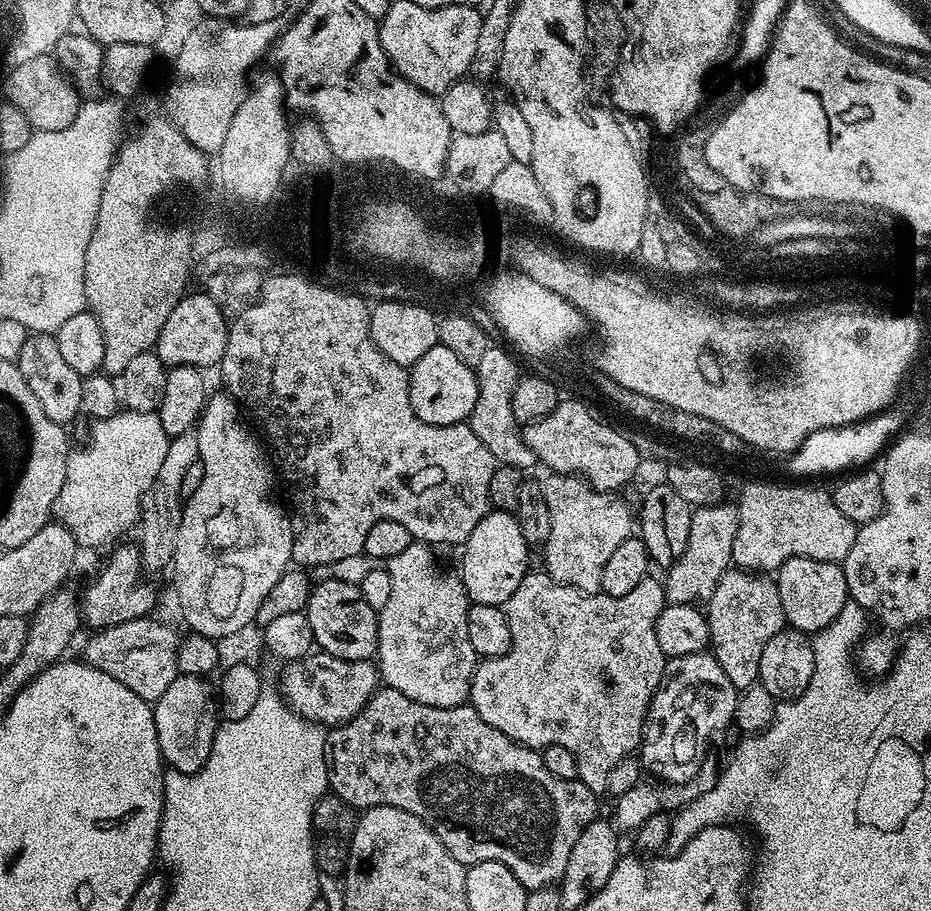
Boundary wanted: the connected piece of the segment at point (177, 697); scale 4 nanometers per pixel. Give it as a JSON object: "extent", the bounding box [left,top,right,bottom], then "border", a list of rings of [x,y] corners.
{"extent":[152,675,218,776],"border":[[[177,675],[162,698],[154,701],[152,713],[154,726],[158,730],[160,757],[171,771],[189,776],[199,770],[210,758],[210,746],[218,727],[218,704],[214,699],[214,688],[207,679],[199,676]]]}

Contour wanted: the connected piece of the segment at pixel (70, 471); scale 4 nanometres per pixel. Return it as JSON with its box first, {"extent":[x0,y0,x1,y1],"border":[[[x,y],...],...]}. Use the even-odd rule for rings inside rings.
{"extent":[54,412,170,548],"border":[[[115,412],[105,420],[91,421],[92,429],[88,432],[88,445],[71,453],[66,466],[66,482],[62,482],[62,490],[58,490],[58,498],[54,516],[61,524],[65,524],[74,534],[77,545],[84,548],[100,548],[103,544],[112,546],[121,539],[123,532],[131,533],[137,526],[140,512],[140,499],[150,490],[151,484],[161,469],[166,457],[170,437],[162,430],[159,415],[154,412]]]}

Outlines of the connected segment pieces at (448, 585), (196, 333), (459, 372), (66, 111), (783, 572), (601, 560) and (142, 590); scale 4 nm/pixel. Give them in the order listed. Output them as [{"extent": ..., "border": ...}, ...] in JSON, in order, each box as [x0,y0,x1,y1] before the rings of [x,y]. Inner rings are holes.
[{"extent":[375,542,478,708],"border":[[[414,542],[402,550],[402,554],[394,554],[386,562],[390,574],[391,593],[386,602],[378,610],[378,646],[375,659],[378,661],[378,676],[387,687],[398,690],[398,694],[406,694],[406,698],[414,698],[414,702],[422,702],[426,706],[442,706],[453,708],[465,703],[470,694],[472,676],[476,672],[478,657],[470,646],[470,633],[466,630],[466,618],[470,601],[468,592],[459,575],[443,572],[431,547],[423,542]]]},{"extent":[154,291,229,370],"border":[[[189,291],[178,302],[178,306],[170,310],[170,318],[166,318],[166,326],[162,326],[162,334],[158,334],[154,350],[168,368],[194,366],[201,370],[215,369],[226,350],[229,323],[221,306],[207,291]]]},{"extent":[408,342,478,426],"border":[[[439,342],[418,362],[413,364],[408,373],[410,386],[410,406],[414,406],[414,414],[422,418],[422,422],[434,426],[450,426],[463,424],[474,410],[474,402],[478,402],[478,382],[475,371],[458,358],[458,354],[446,350]]]},{"extent":[7,55,82,131],"border":[[[51,55],[30,58],[30,62],[22,62],[22,66],[12,68],[9,73],[7,103],[22,110],[22,114],[26,114],[26,122],[30,122],[35,131],[66,130],[66,126],[74,122],[82,97]]]},{"extent":[774,558,850,634],"border":[[[790,558],[777,568],[774,579],[778,586],[778,598],[782,598],[782,610],[787,627],[796,628],[807,634],[821,632],[838,614],[842,606],[850,602],[846,574],[837,562],[822,562],[814,558]]]},{"extent":[534,470,634,594],"border":[[[540,470],[534,479],[542,486],[546,506],[550,506],[550,538],[542,546],[543,571],[550,578],[585,594],[596,594],[602,586],[602,570],[614,549],[634,532],[634,512],[615,492],[600,492],[582,476]]]},{"extent":[78,543,156,630],"border":[[[121,543],[113,547],[108,556],[108,561],[96,572],[96,577],[84,588],[84,596],[79,597],[78,607],[85,625],[89,629],[99,630],[118,626],[122,622],[142,620],[149,615],[148,612],[156,604],[156,592],[140,577],[142,565],[140,551],[131,543]]]}]

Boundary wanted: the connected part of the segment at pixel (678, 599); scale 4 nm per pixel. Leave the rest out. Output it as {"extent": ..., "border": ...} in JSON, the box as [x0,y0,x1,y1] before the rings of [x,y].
{"extent":[663,502,738,605],"border":[[[721,502],[709,508],[697,508],[690,518],[690,538],[686,542],[686,550],[682,550],[682,558],[673,562],[663,577],[664,598],[669,604],[707,605],[710,594],[714,594],[714,586],[718,586],[718,578],[733,567],[732,551],[734,538],[738,534],[738,510],[736,504]]]}

